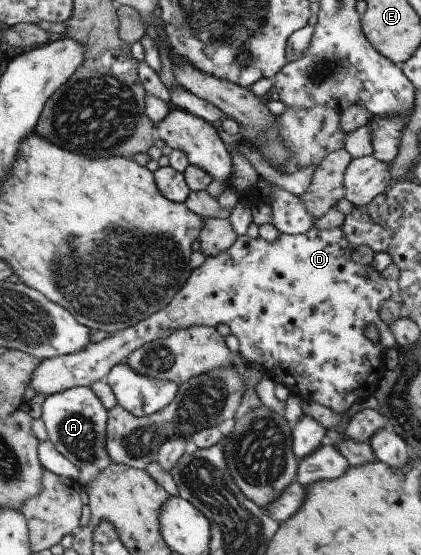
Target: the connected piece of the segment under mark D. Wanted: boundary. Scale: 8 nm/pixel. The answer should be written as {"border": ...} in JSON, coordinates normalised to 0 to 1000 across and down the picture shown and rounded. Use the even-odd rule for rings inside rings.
{"border":[[[743,409],[734,418],[708,423],[667,420],[667,429],[658,429],[658,436],[629,436],[618,425],[601,431],[582,423],[565,425],[563,436],[551,440],[549,447],[542,447],[534,454],[525,454],[520,461],[489,465],[485,474],[454,492],[454,501],[444,505],[444,512],[430,521],[430,526],[423,526],[420,533],[387,555],[387,559],[371,562],[359,573],[330,580],[325,587],[311,587],[311,591],[302,595],[285,595],[264,605],[264,609],[254,609],[254,613],[207,623],[207,631],[192,631],[192,634],[183,638],[162,638],[105,649],[93,656],[90,667],[83,667],[81,681],[74,685],[74,692],[69,692],[69,701],[83,706],[88,714],[114,715],[154,706],[169,699],[216,695],[216,692],[226,692],[230,685],[249,686],[271,659],[295,652],[299,645],[306,645],[323,631],[330,631],[340,620],[368,616],[368,613],[378,609],[397,609],[397,605],[406,605],[416,596],[444,595],[444,591],[454,591],[454,587],[515,587],[515,584],[530,582],[537,584],[546,591],[546,598],[565,609],[565,616],[570,618],[568,634],[591,658],[620,658],[622,667],[634,677],[641,677],[656,690],[675,694],[691,706],[701,706],[727,724],[753,724],[753,728],[767,728],[767,732],[786,735],[791,742],[815,746],[815,742],[824,742],[838,728],[872,721],[879,714],[891,714],[905,686],[917,679],[917,670],[924,667],[914,652],[914,634],[945,625],[945,614],[938,609],[938,602],[929,598],[929,589],[905,573],[905,551],[910,551],[914,541],[941,535],[941,515],[926,510],[905,490],[891,486],[886,479],[876,476],[848,476],[848,472],[834,465],[838,450],[841,443],[831,438],[831,431],[822,427],[815,411],[758,414],[758,411]],[[876,584],[888,586],[900,600],[900,613],[895,613],[893,618],[881,616],[881,613],[867,605],[867,589],[876,587]]]}

